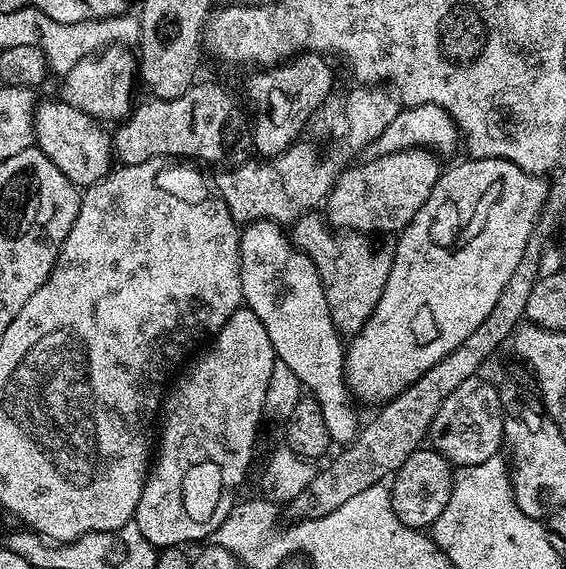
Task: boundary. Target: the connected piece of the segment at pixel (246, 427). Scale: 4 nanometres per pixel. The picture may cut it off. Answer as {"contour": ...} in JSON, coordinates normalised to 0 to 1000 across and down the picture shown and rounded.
{"contour":[[[428,536],[380,583],[373,601],[376,605],[334,647],[329,643],[311,661],[313,675],[309,666],[288,701],[292,738],[281,743],[284,787],[279,793],[276,787],[239,907],[246,937],[253,937],[267,960],[279,965],[367,949],[362,947],[367,940],[375,942],[398,924],[401,902],[420,875],[419,854],[440,828],[447,782],[454,775],[454,749],[470,721],[468,692],[481,666],[486,626],[479,592],[472,592],[472,578],[465,578],[465,564]]]}

